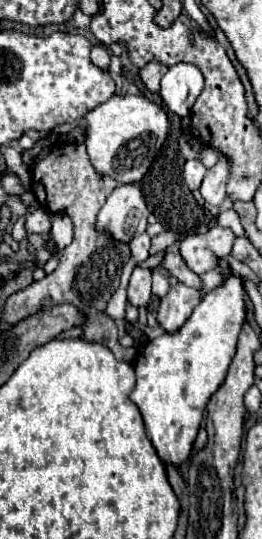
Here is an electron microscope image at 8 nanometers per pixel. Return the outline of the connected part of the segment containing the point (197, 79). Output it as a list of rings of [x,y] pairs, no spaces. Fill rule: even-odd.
[[[176,63],[162,77],[160,97],[172,113],[186,117],[196,97],[200,95],[202,87],[204,87],[204,79],[198,67],[190,63]]]

